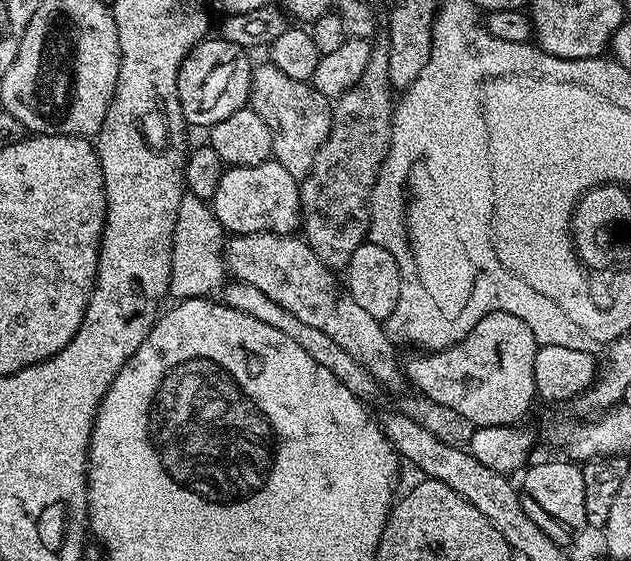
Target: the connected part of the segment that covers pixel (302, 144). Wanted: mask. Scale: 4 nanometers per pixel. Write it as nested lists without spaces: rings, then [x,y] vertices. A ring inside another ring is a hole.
[[[263,63],[263,67],[253,68],[248,106],[272,133],[273,162],[284,165],[294,179],[301,181],[310,172],[316,153],[330,132],[332,103],[309,82],[292,81],[292,77],[280,73],[273,63]]]

